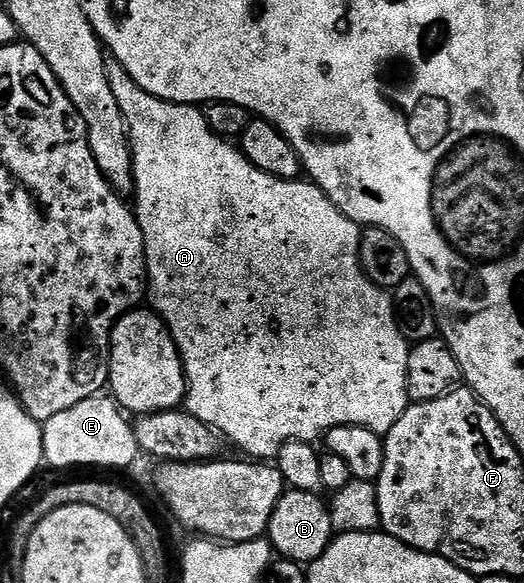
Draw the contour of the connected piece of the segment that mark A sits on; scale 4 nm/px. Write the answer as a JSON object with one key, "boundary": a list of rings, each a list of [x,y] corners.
{"boundary":[[[106,56],[105,70],[111,91],[115,91],[115,103],[119,103],[119,111],[123,111],[125,125],[129,128],[129,146],[133,152],[133,193],[137,197],[135,212],[145,244],[147,293],[150,298],[153,296],[152,308],[169,328],[181,352],[186,383],[184,408],[195,415],[195,419],[219,430],[232,448],[234,445],[242,449],[246,453],[242,454],[249,459],[276,458],[288,441],[317,443],[326,433],[344,425],[367,427],[382,435],[389,433],[411,404],[407,387],[407,359],[411,345],[393,318],[392,296],[371,283],[361,269],[359,243],[362,226],[343,215],[343,211],[327,199],[316,183],[308,179],[284,181],[259,171],[259,167],[249,162],[232,140],[211,131],[204,112],[198,106],[164,101],[143,91],[114,57]]]}

